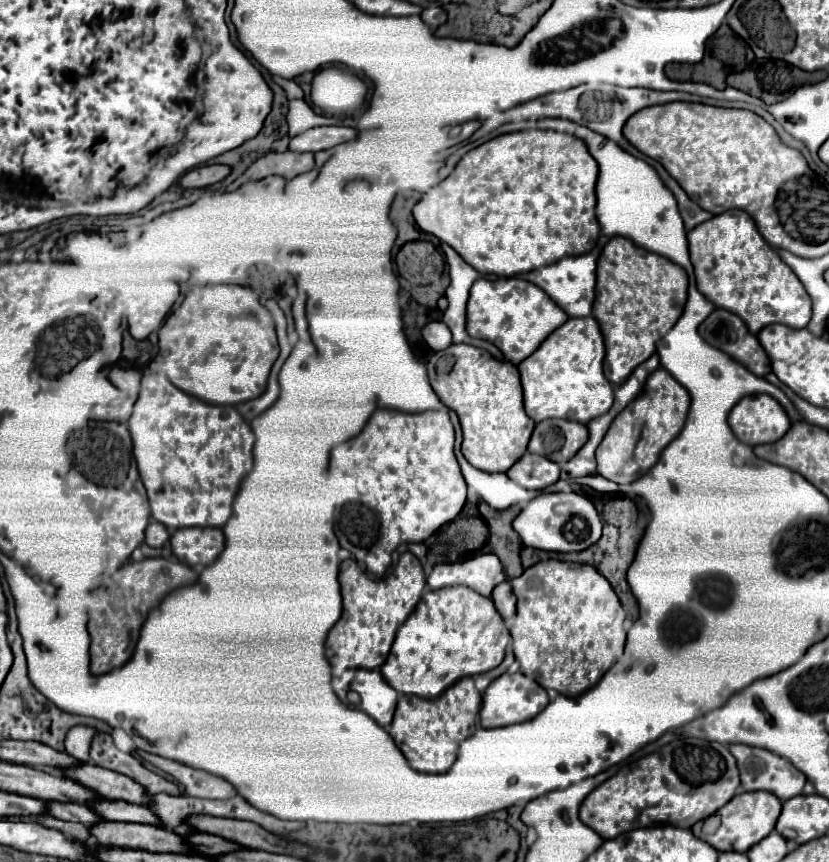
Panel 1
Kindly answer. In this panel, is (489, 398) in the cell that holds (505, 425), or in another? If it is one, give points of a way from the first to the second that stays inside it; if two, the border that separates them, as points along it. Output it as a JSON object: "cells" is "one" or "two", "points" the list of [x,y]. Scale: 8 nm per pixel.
{"cells":"one","points":[[497,424]]}

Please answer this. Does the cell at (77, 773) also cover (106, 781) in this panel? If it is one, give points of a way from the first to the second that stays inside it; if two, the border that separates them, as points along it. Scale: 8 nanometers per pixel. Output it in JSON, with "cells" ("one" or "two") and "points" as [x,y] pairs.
{"cells":"one","points":[[93,774]]}

